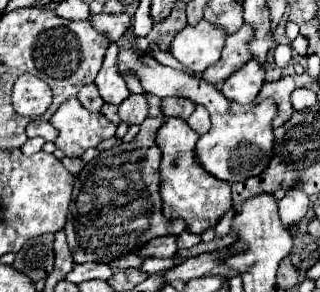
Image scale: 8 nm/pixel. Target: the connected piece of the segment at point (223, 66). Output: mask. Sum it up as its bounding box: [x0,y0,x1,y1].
[203,24,253,90]

